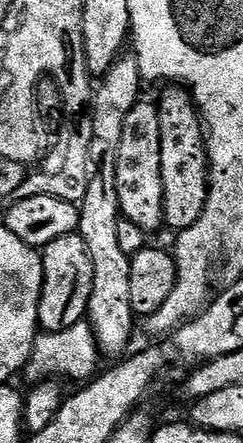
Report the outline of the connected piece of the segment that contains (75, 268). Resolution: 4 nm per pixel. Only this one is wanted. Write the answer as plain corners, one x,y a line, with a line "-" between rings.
80,233
59,237
51,245
43,248
45,277
41,300
39,301
39,327
42,332
71,329
88,316
91,289
95,281
95,265
91,259
91,249
83,241

